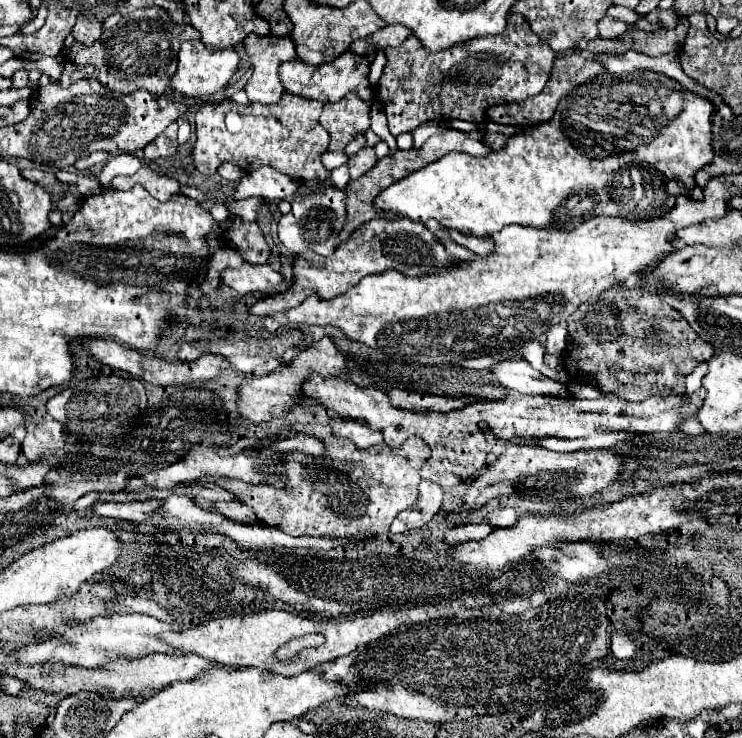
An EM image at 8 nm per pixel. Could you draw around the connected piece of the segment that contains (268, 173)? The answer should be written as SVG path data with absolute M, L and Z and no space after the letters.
M260 167L256 171L248 171L234 193L234 197L228 197L226 203L248 199L248 197L261 197L267 201L272 198L279 200L290 199L290 191L298 191L300 181L296 177L290 177L274 167Z

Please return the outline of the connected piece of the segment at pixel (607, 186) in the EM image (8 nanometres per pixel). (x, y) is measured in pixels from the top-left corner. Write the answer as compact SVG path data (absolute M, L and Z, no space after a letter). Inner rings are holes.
M634 71L634 73L626 73L626 75L610 75L610 73L602 73L594 79L590 79L588 83L582 83L574 89L574 95L564 97L558 107L556 113L550 121L540 123L538 127L534 127L532 131L526 133L516 133L506 141L506 149L500 151L492 151L486 157L472 157L466 153L450 153L448 157L442 157L440 161L434 161L432 165L426 165L424 169L418 169L416 173L410 173L408 177L400 179L398 183L392 183L388 189L384 189L384 193L378 195L376 199L376 207L384 209L384 211L396 211L400 217L408 217L412 221L428 221L428 219L436 219L438 223L442 223L444 227L452 227L452 229L470 229L474 233L474 237L486 235L486 233L494 233L500 231L506 225L518 223L518 225L526 225L526 227L562 227L564 221L576 221L580 217L594 217L596 213L604 213L604 215L614 215L614 217L624 217L624 219L654 219L654 217L664 217L676 203L678 195L686 195L692 187L694 187L694 173L698 169L702 169L704 165L708 165L712 161L712 103L700 95L694 95L692 91L684 89L678 81L662 75L662 73L654 73L654 71ZM564 201L568 201L568 213L556 213L556 209L560 209L560 205L564 205Z

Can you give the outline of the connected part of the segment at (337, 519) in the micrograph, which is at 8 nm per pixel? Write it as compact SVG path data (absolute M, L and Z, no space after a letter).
M292 423L292 425L284 425L274 435L268 435L268 437L256 441L254 445L248 445L246 449L250 449L254 453L254 449L260 449L260 445L264 445L264 441L268 441L268 439L288 439L294 433L306 433L306 435L318 437L324 443L328 455L320 457L320 463L310 463L310 459L302 451L290 453L288 455L290 459L286 459L286 463L282 463L282 469L280 469L286 477L286 485L282 489L276 489L274 485L268 485L268 483L250 485L250 483L228 481L228 479L218 479L216 481L224 489L232 491L232 495L236 495L236 499L240 503L252 507L260 523L264 523L268 527L276 527L276 529L284 531L286 535L294 535L294 537L300 537L300 535L328 537L328 533L332 533L332 537L352 537L352 533L386 535L388 529L390 529L390 521L400 511L404 511L404 509L408 509L416 503L418 483L422 479L420 469L422 469L424 461L430 459L428 445L424 445L424 441L420 441L418 437L408 439L404 443L404 447L400 447L400 449L390 449L386 443L378 443L376 447L372 446L367 449L358 449L349 439L332 435L330 425L324 425L324 423Z

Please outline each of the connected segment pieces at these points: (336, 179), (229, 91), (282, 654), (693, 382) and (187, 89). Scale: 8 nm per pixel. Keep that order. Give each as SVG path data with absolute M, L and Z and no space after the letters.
M342 165L342 167L334 169L334 171L332 171L332 177L330 177L330 181L332 181L332 185L334 185L334 187L338 187L338 189L344 189L344 187L348 185L348 181L350 181L348 167L346 167L346 165Z
M250 67L244 73L244 75L241 77L240 80L238 80L235 84L226 88L226 91L224 91L225 98L230 98L234 93L243 90L246 83L251 78L252 74L253 74L253 69Z
M309 634L295 638L286 647L282 647L278 651L278 659L289 660L302 650L311 647L320 647L320 645L324 645L324 642L325 638L320 634Z
M701 363L698 365L687 377L688 380L688 393L691 394L698 388L702 387L702 379L707 374L707 363Z
M184 41L178 53L178 71L170 81L170 87L174 91L180 91L186 97L202 97L222 91L234 77L238 69L240 57L234 49L222 49L222 51L210 51L202 41Z

